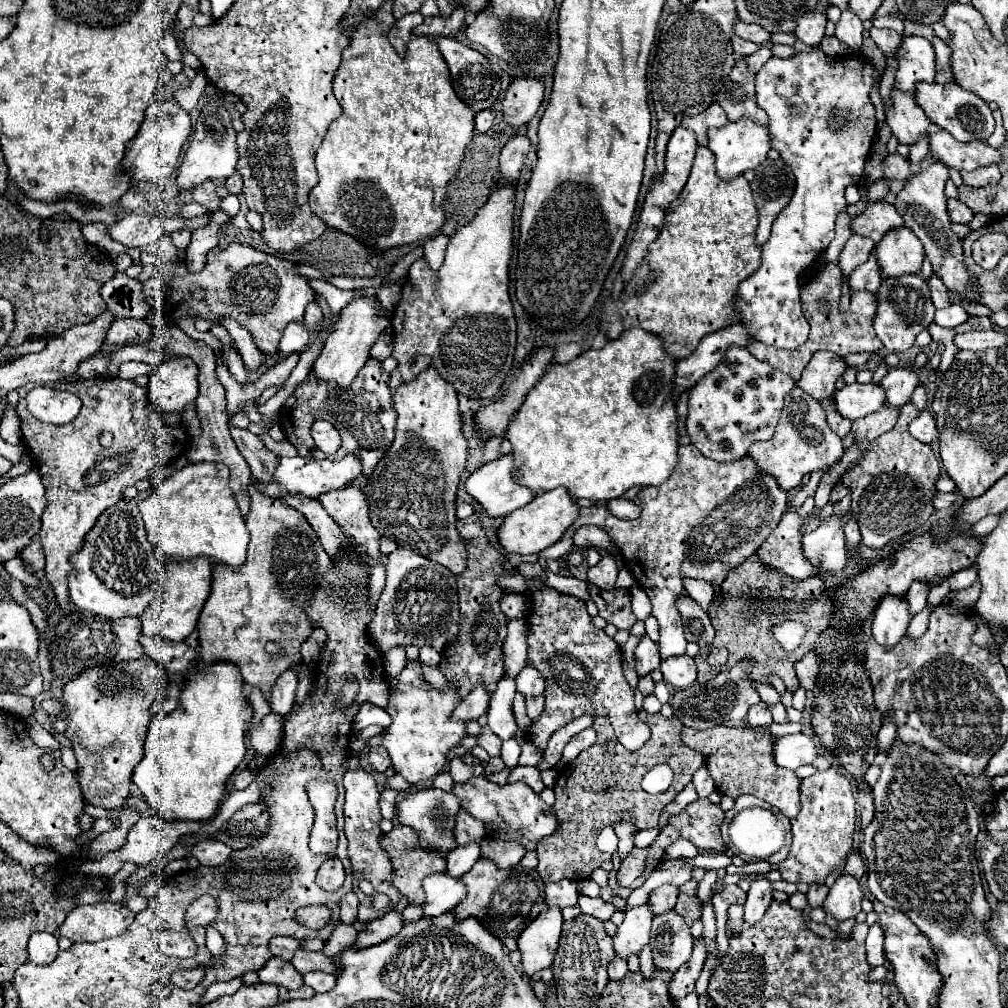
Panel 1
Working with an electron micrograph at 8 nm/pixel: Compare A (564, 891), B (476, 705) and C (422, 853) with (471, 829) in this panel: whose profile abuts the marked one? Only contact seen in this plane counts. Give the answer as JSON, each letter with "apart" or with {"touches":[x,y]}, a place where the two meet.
{"A":"apart","B":"apart","C":"apart"}

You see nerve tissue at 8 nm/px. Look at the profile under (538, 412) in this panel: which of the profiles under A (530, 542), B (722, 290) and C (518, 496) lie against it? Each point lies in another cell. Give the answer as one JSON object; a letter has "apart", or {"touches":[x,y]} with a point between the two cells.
{"A":{"touches":[557,487]},"B":{"touches":[648,331]},"C":{"touches":[516,479]}}

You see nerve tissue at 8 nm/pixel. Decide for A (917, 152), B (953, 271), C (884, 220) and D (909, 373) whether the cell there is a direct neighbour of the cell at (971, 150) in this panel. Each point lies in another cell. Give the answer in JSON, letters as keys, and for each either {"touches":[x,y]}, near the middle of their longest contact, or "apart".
{"A":{"touches":[928,146]},"B":{"touches":[941,161]},"C":"apart","D":"apart"}

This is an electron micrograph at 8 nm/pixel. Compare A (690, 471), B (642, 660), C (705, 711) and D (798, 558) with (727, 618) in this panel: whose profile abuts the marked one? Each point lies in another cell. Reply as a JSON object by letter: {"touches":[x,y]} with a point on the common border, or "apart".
{"A":{"touches":[736,566]},"B":"apart","C":{"touches":[742,659]},"D":{"touches":[782,570]}}

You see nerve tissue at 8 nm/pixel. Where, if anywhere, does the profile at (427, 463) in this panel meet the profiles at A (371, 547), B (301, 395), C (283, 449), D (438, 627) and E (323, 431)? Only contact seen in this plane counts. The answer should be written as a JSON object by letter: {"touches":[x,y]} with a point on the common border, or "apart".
{"A":{"touches":[369,515]},"B":{"touches":[393,437]},"C":"apart","D":{"touches":[429,559]},"E":"apart"}

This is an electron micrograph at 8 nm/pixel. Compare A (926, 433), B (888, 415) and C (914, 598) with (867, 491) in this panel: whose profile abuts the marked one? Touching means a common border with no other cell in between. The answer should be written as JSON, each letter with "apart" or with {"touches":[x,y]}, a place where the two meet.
{"A":{"touches":[915,437]},"B":{"touches":[885,431]},"C":"apart"}

